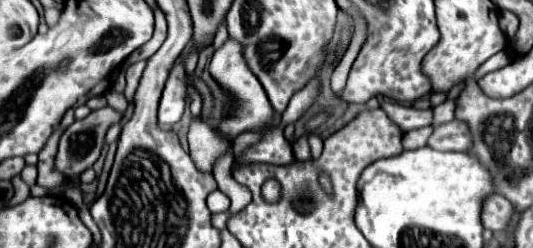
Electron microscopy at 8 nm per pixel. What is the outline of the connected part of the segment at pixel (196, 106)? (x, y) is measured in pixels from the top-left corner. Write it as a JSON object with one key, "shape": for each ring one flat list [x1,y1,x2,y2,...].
{"shape":[[189,86,187,88,188,97,190,98,190,111,194,117,199,117,202,110,202,97,200,96,199,92]]}

